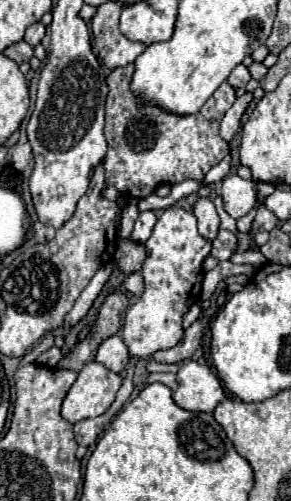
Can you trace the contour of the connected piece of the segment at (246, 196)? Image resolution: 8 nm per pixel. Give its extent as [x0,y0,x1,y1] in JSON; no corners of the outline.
[222,173,256,219]

